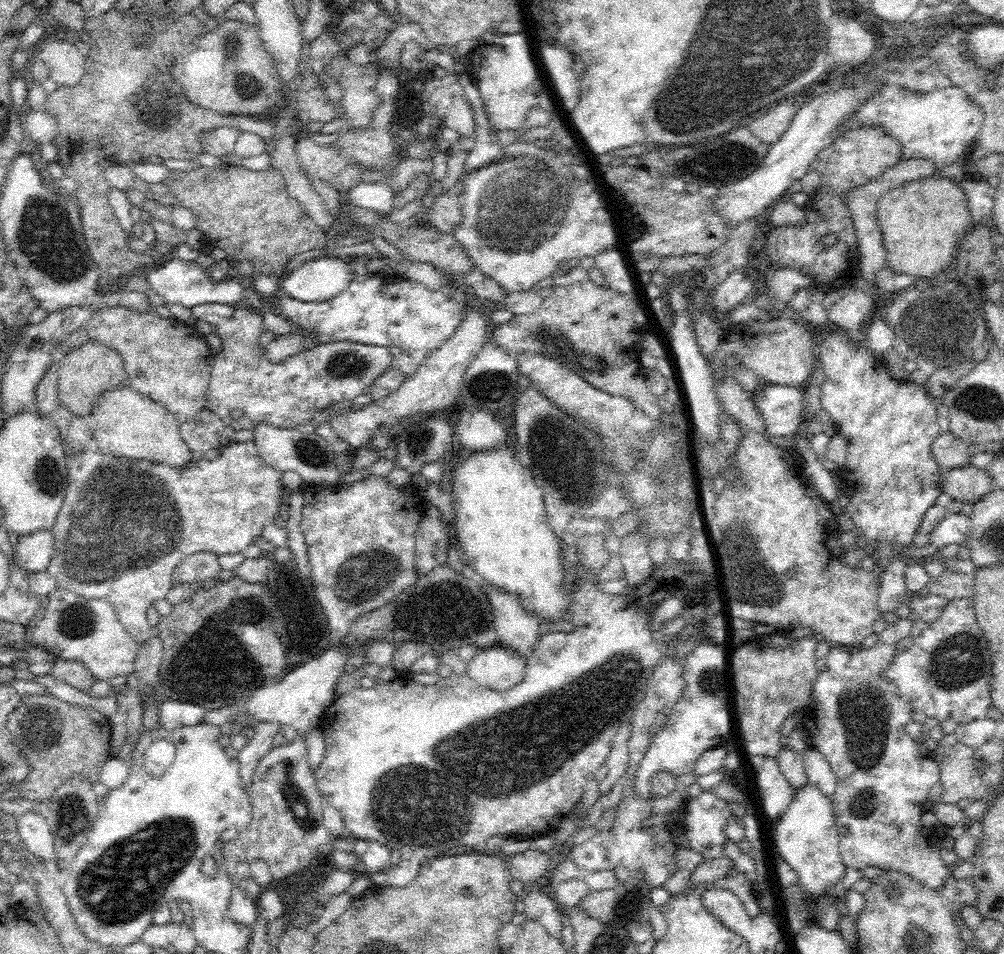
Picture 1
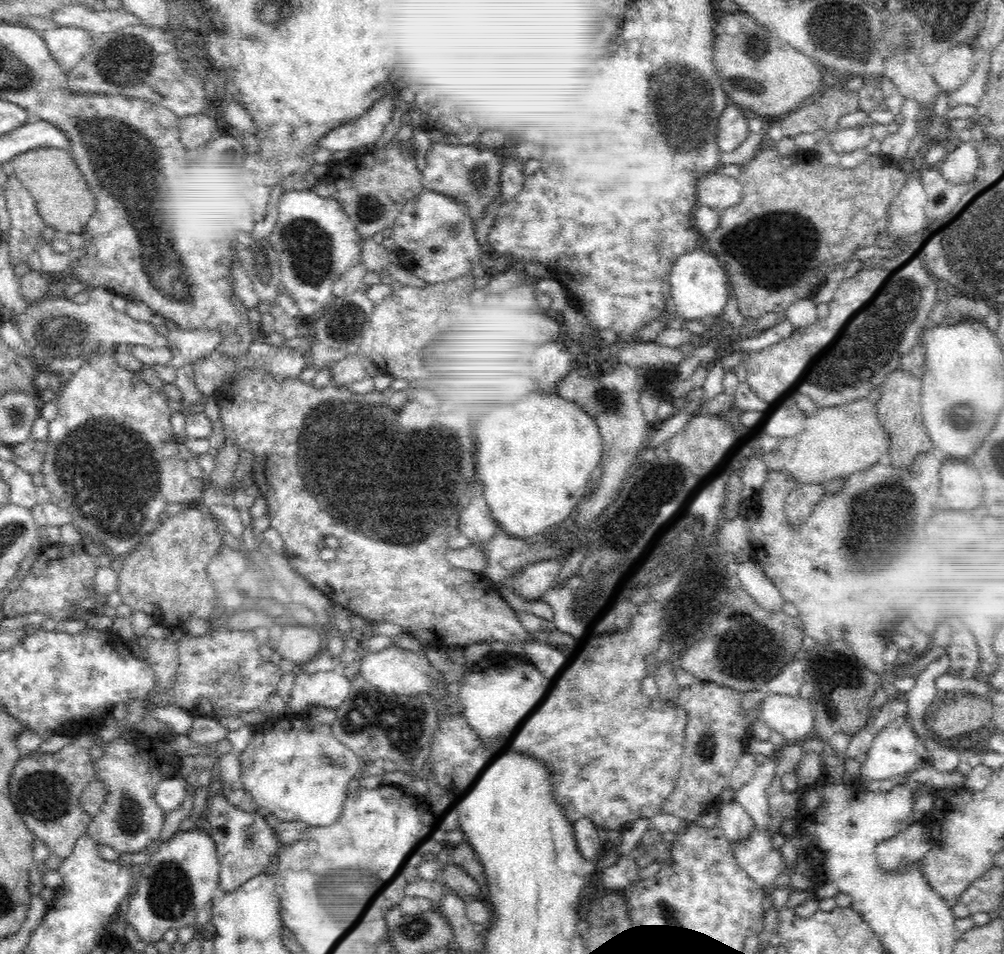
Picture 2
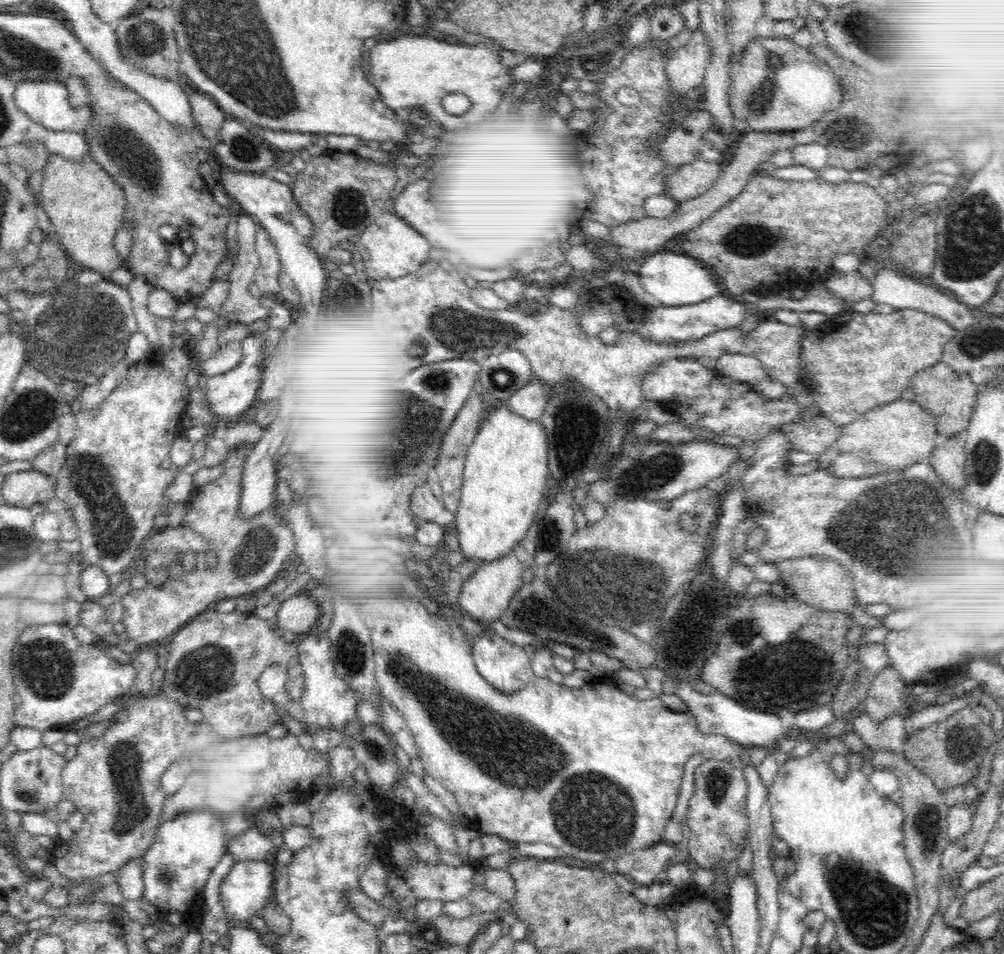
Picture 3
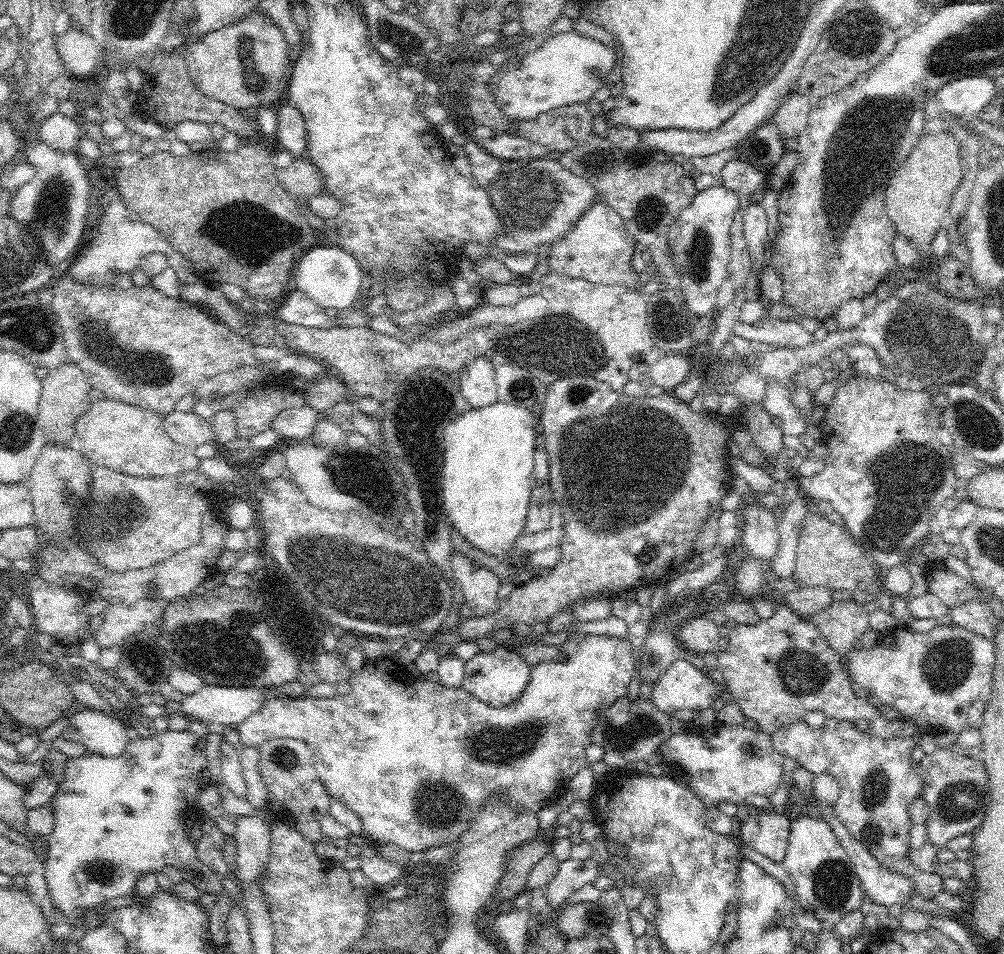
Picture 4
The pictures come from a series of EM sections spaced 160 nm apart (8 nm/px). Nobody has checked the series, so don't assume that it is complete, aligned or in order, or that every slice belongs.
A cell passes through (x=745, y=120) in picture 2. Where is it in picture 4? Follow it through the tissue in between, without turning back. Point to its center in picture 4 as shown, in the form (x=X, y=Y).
(x=291, y=134)

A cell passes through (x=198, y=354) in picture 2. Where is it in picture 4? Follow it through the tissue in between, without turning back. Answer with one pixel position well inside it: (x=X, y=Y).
(x=790, y=335)

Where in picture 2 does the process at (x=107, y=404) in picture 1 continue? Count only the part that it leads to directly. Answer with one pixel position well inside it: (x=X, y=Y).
(x=836, y=441)

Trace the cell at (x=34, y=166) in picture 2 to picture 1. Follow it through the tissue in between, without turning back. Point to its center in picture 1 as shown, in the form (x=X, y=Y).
(x=923, y=223)

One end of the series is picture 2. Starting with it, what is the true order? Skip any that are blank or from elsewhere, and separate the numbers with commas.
2, 4, 3, 1

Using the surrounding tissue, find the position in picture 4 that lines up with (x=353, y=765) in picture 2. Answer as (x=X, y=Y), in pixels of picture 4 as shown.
(x=655, y=749)

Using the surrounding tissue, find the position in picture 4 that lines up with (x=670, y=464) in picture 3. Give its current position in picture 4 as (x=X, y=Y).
(x=321, y=456)

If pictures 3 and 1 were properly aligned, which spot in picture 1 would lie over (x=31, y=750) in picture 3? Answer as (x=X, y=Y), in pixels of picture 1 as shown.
(x=965, y=747)

